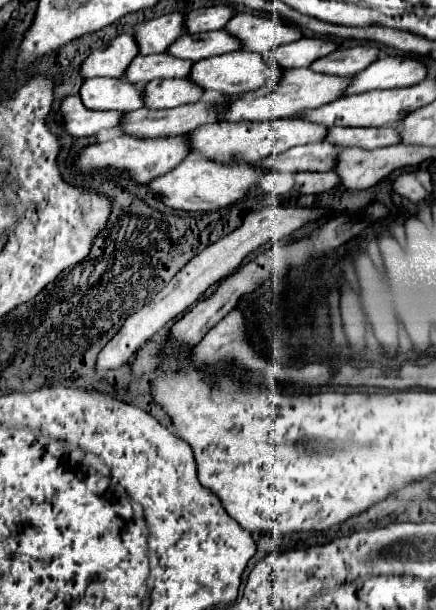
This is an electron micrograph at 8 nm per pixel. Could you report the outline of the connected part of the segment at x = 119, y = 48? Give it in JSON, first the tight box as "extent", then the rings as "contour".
{"extent":[81,35,137,77],"contour":[[[117,35],[103,49],[91,51],[91,55],[81,63],[81,77],[123,77],[123,71],[137,55],[137,45],[131,35]]]}

